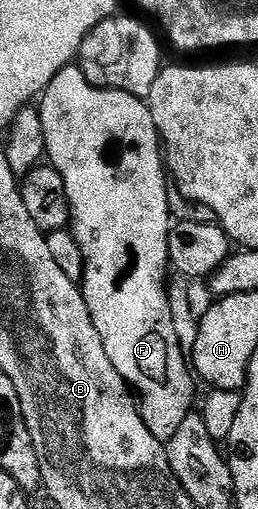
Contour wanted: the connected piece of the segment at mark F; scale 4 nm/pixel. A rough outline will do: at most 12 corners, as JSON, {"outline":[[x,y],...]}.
{"outline":[[76,65],[39,96],[106,357],[170,440],[194,375],[168,300],[145,100]]}

